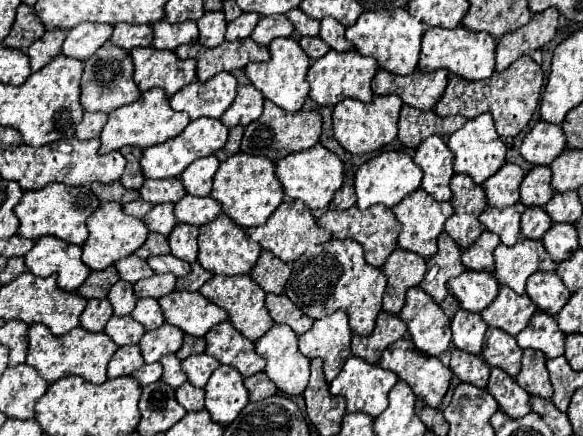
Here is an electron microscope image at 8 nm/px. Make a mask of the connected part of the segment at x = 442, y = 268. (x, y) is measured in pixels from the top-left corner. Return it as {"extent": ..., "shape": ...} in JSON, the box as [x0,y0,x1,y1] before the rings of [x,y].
{"extent":[419,234,465,304],"shape":[[[439,234],[439,252],[427,260],[427,274],[419,284],[437,304],[447,296],[447,280],[465,272],[461,262],[461,248],[451,240],[449,234]]]}

